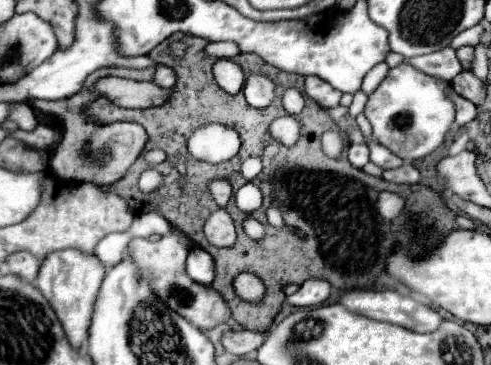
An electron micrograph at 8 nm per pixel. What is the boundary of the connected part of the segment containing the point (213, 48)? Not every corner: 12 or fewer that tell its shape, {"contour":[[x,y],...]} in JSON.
{"contour":[[210,42],[206,54],[234,58],[240,48],[234,42]]}

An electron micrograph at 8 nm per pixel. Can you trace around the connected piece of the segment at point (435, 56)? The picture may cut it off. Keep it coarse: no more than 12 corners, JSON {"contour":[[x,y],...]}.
{"contour":[[452,46],[408,62],[448,82],[462,72]]}

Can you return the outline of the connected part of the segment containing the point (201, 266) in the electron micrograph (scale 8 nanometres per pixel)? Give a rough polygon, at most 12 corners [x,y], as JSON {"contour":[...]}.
{"contour":[[198,248],[186,260],[188,276],[210,286],[212,256]]}

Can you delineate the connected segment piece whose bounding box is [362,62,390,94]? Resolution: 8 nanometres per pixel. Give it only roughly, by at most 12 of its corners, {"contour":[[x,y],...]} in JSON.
{"contour":[[378,64],[362,82],[362,90],[372,94],[386,78],[388,64]]}

